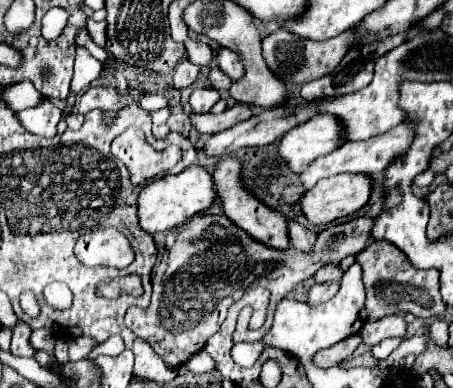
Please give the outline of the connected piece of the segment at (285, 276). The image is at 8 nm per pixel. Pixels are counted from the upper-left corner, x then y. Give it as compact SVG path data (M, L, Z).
M196 215L184 225L166 233L166 247L162 263L152 277L152 303L138 315L126 313L126 325L162 357L168 367L184 365L192 355L202 351L204 343L220 329L228 307L238 301L246 289L262 285L270 291L270 305L264 325L256 330L259 339L273 323L274 309L288 291L312 277L326 263L340 263L350 253L360 253L368 243L372 219L356 217L342 225L330 225L316 239L316 251L304 255L302 251L272 251L262 243L250 239L224 215Z

